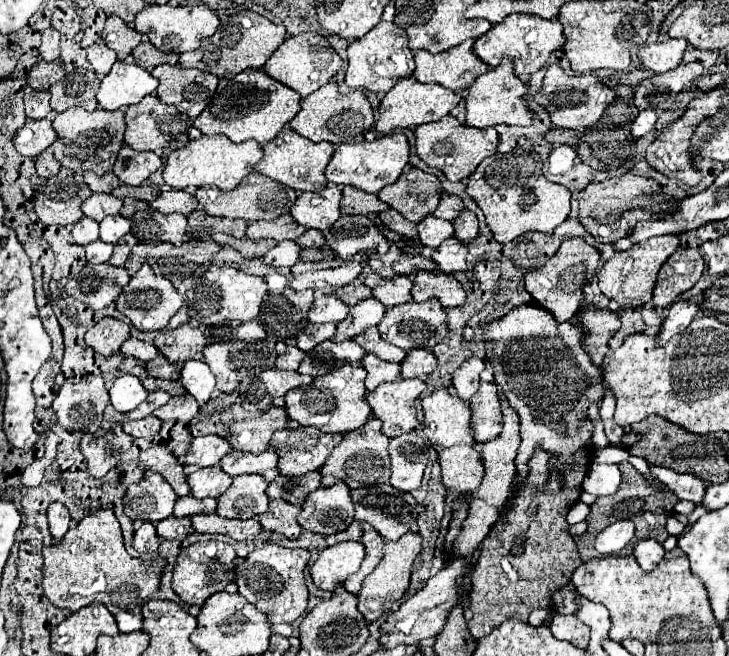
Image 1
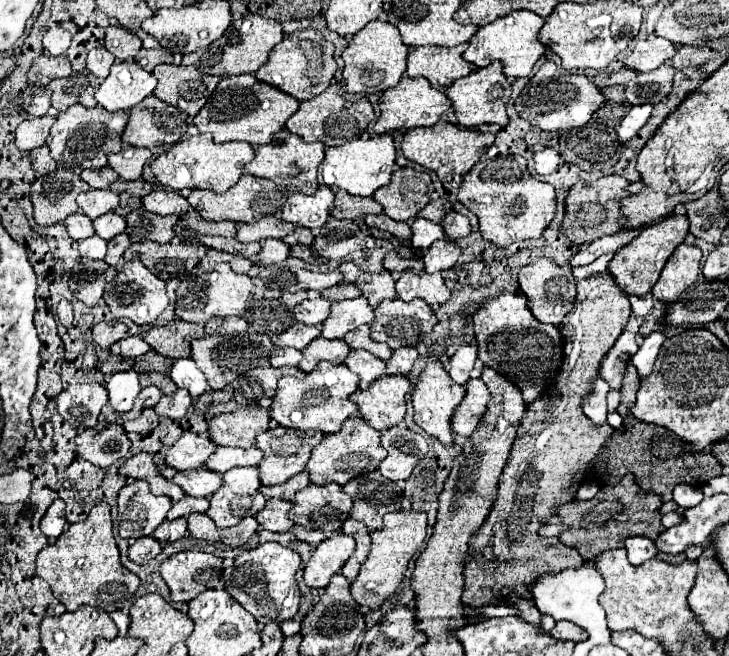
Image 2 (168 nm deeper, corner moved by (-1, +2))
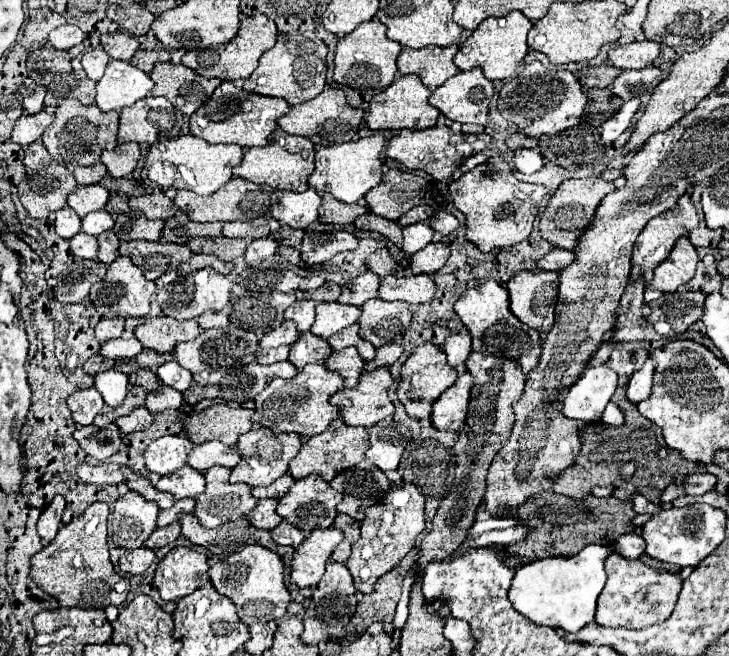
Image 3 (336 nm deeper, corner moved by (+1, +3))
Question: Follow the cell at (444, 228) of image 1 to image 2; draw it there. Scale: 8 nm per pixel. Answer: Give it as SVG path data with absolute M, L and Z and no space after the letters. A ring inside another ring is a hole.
M414 219L412 223L412 245L416 249L428 249L436 239L444 239L444 229L428 219Z

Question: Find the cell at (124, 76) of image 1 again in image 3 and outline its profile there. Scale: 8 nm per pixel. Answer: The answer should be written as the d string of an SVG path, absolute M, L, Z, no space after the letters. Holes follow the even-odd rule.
M110 60L96 86L96 106L104 112L122 110L150 94L152 78L124 60Z

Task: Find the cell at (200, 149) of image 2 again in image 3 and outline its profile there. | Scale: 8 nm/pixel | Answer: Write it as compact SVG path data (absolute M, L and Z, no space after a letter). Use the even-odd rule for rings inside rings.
M188 134L188 136L178 136L166 142L156 142L152 144L146 162L144 162L144 170L142 170L142 180L146 180L146 172L150 168L150 164L154 164L156 160L168 160L176 166L176 180L174 180L174 188L176 190L192 190L200 196L208 196L216 190L220 190L226 182L230 182L232 178L232 168L238 166L244 158L244 148L238 144L222 144L222 146L214 146L204 142L202 138Z

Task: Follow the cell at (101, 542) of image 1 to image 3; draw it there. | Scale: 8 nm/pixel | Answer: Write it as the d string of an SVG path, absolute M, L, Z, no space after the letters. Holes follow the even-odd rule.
M94 502L94 504L90 504L86 508L86 512L78 520L72 520L70 524L64 524L58 530L56 538L46 548L42 548L38 554L32 556L32 572L30 572L30 576L34 578L38 588L42 588L48 596L56 598L62 608L70 608L70 606L106 608L110 604L122 606L126 602L130 582L128 582L128 578L120 576L114 570L114 564L110 562L108 542L106 542L106 520L108 520L108 504L106 502Z

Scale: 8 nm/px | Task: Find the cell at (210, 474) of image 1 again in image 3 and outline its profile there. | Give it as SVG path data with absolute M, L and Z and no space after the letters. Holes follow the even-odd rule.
M186 466L186 468L180 468L178 472L172 472L170 476L162 476L156 488L162 492L174 494L176 500L196 498L206 490L206 480L204 480L204 472L198 472Z

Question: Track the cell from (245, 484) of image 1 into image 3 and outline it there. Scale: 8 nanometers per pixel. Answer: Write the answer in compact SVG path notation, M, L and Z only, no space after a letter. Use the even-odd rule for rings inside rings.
M214 466L206 470L206 492L196 496L194 516L206 528L218 528L226 522L232 522L240 516L252 512L258 500L250 494L250 486L232 484L230 468Z

